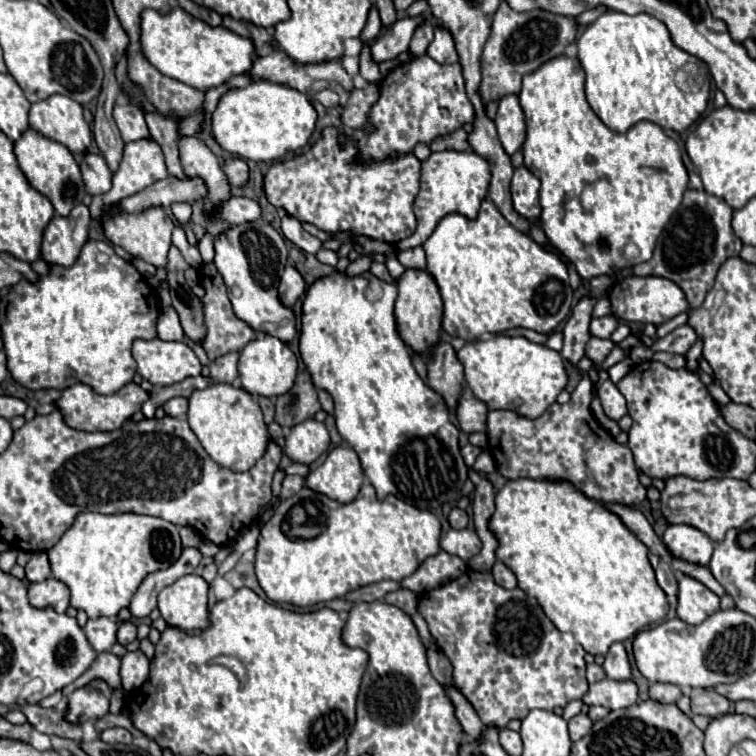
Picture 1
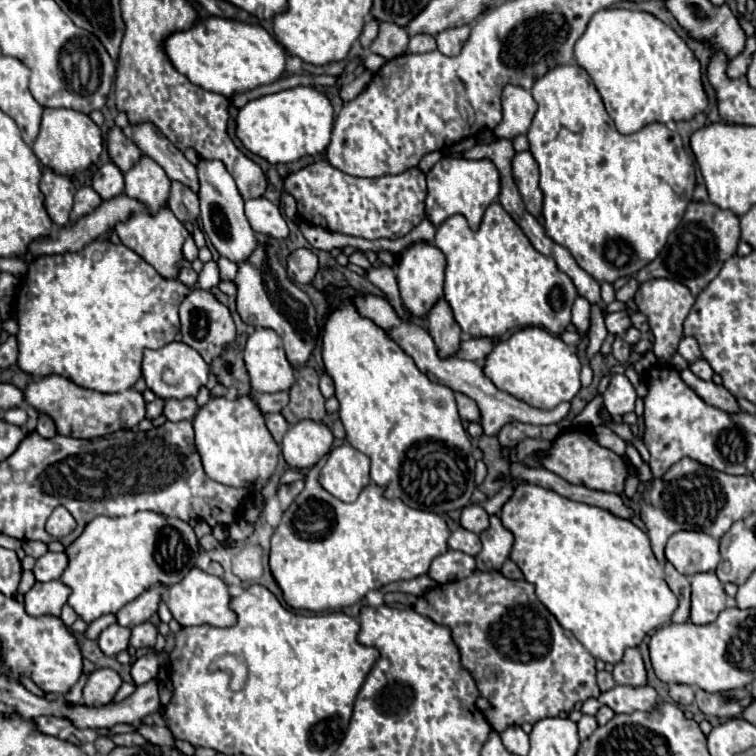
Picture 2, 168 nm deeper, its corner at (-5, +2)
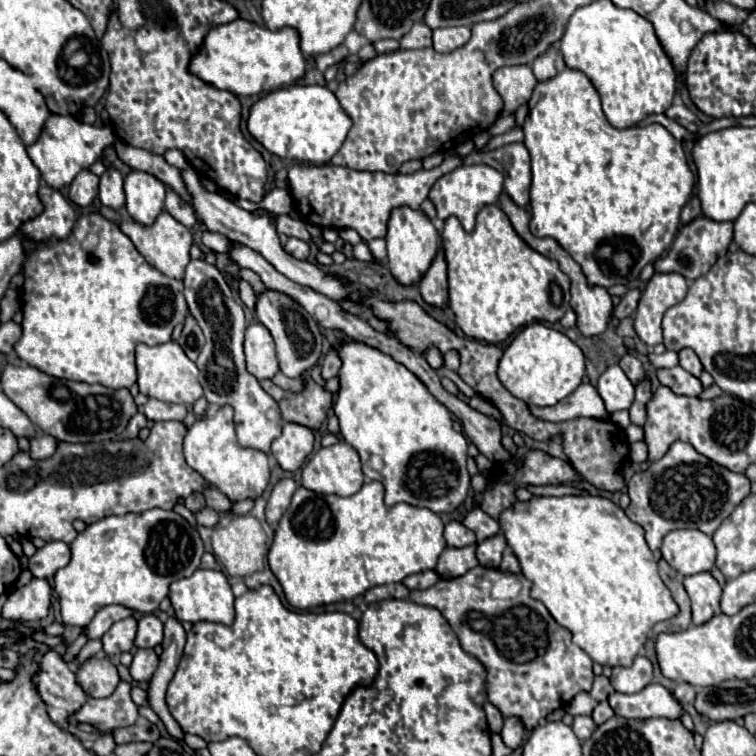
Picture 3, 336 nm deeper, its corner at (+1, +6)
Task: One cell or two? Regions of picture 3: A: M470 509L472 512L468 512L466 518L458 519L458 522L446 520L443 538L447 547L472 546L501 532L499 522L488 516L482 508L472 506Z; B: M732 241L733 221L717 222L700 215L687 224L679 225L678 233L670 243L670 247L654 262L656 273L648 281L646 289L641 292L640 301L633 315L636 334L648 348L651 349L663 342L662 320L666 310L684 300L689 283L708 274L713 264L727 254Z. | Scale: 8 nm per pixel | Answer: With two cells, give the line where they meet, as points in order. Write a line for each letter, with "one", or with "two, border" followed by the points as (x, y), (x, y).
A: two, border (461, 519), (475, 535), (477, 541)
B: two, border (656, 273), (673, 271), (680, 273), (689, 282)

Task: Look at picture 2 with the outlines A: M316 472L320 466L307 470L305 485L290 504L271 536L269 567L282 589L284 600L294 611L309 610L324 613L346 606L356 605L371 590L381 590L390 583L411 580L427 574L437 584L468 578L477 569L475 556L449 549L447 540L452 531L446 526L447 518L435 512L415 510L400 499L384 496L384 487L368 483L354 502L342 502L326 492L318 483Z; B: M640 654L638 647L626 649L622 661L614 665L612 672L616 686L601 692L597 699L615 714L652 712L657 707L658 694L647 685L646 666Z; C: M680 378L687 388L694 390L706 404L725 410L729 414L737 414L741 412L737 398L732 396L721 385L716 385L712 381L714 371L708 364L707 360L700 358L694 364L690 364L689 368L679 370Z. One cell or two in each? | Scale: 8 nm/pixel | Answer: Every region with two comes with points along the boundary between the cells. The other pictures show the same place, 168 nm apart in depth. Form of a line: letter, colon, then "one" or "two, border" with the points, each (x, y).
A: two, border (449, 549), (438, 555), (431, 562), (427, 573)
B: two, border (616, 685), (633, 687), (646, 685)
C: two, border (689, 367), (694, 374), (702, 379), (711, 381)

